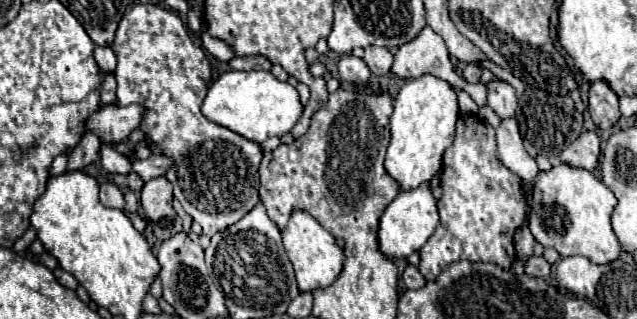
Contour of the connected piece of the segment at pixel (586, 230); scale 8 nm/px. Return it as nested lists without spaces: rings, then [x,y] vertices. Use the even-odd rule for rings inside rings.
[[[567,163],[539,171],[527,205],[529,229],[543,247],[553,247],[559,255],[585,255],[597,265],[607,265],[619,257],[621,245],[611,229],[611,213],[617,199],[591,171]]]

